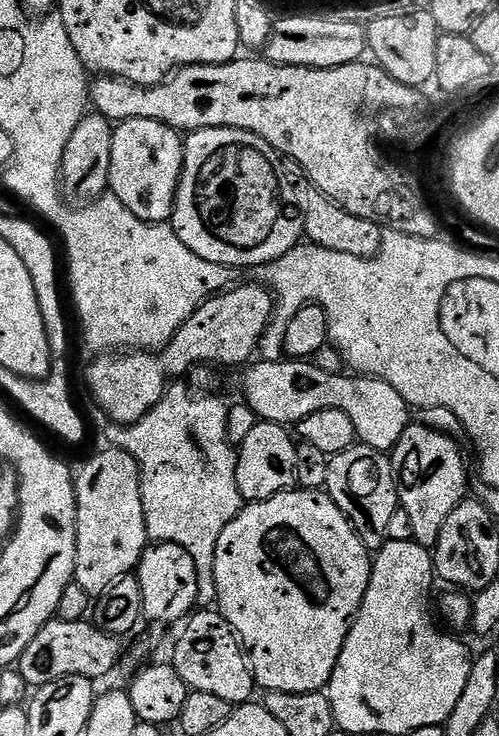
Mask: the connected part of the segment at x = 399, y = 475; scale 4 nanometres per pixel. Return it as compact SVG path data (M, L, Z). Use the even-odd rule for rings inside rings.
M411 423L390 453L396 473L396 494L402 516L408 519L411 539L423 548L435 549L446 518L469 495L468 468L464 465L461 445L433 428Z

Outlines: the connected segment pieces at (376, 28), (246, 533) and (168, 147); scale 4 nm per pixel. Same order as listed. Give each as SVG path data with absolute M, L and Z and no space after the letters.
M431 11L408 12L405 16L377 16L367 25L368 52L371 59L379 64L398 82L411 88L420 88L436 75L434 58L438 51L438 38L442 34L437 28Z
M289 490L279 492L269 500L257 500L245 503L240 513L222 530L216 547L214 558L214 578L216 579L216 604L221 616L230 622L232 629L240 638L240 643L252 665L252 677L264 692L285 692L286 694L306 694L318 692L328 687L328 679L334 674L334 666L342 654L342 646L350 634L352 624L356 620L358 610L362 606L362 598L366 594L366 586L370 582L373 557L370 549L360 539L352 523L338 510L331 496L324 490Z
M150 118L119 121L112 132L108 189L130 214L147 224L167 223L172 217L177 186L184 169L184 140L176 129Z

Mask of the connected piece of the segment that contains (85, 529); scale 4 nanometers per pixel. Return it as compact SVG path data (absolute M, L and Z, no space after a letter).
M105 447L105 452L92 456L78 472L76 486L76 578L75 583L93 598L100 596L125 576L135 573L145 548L149 547L146 518L142 510L140 467L135 458L120 448Z

